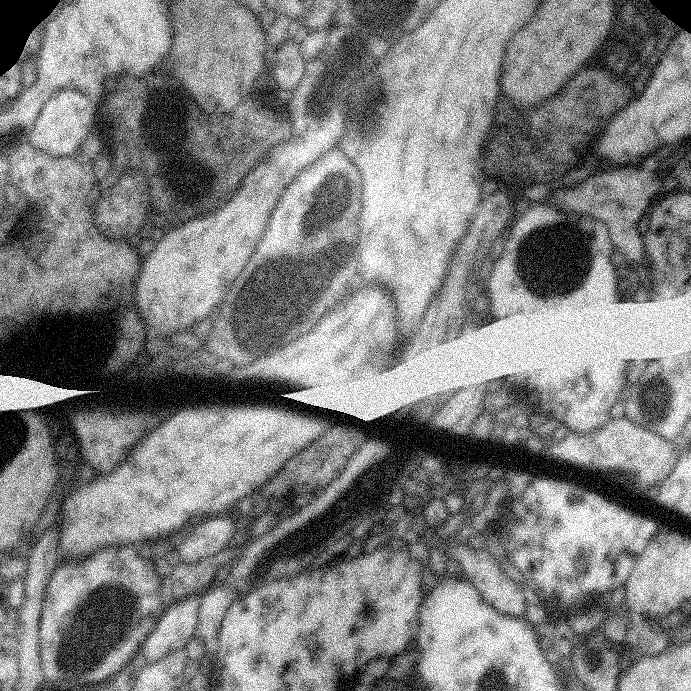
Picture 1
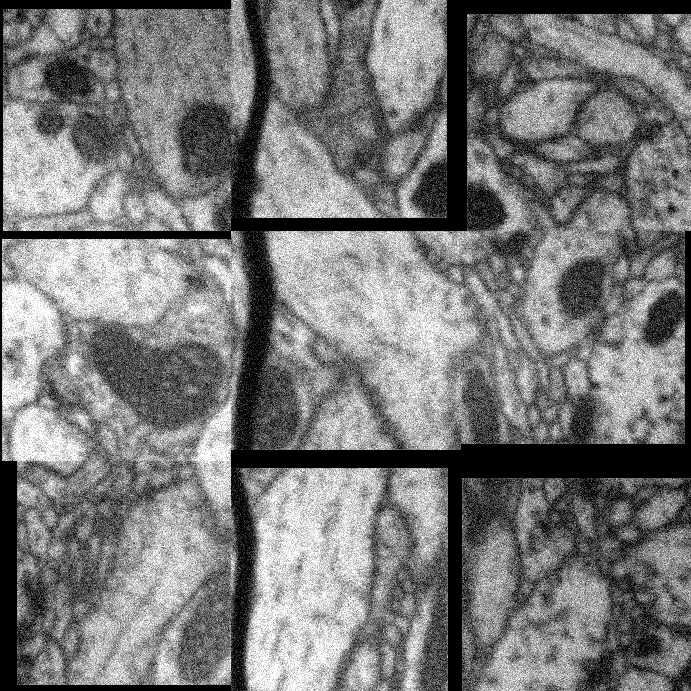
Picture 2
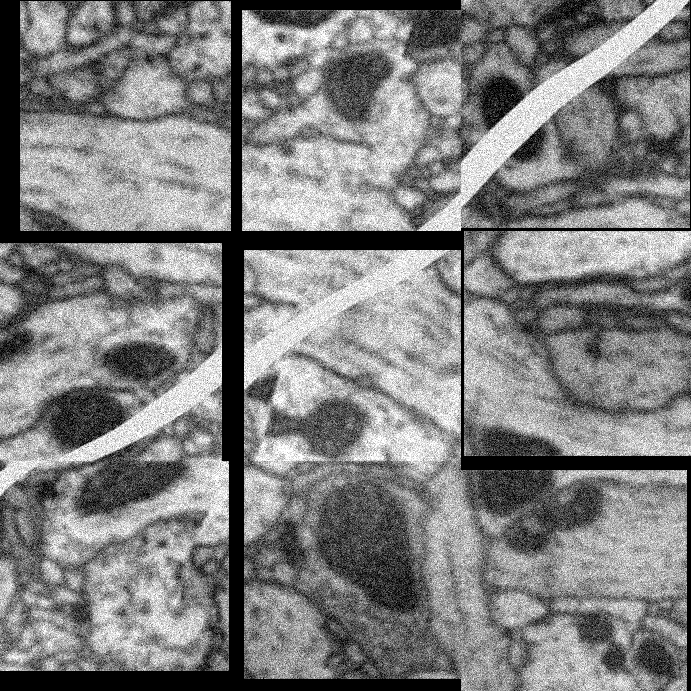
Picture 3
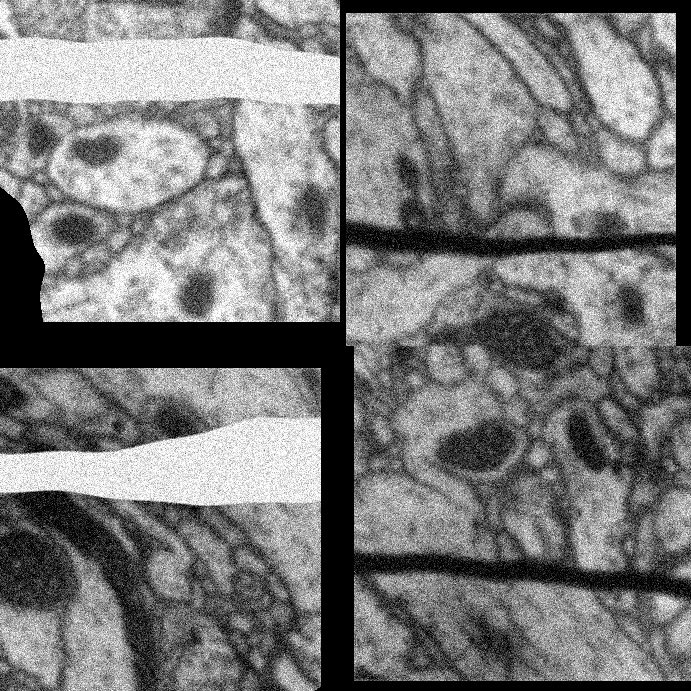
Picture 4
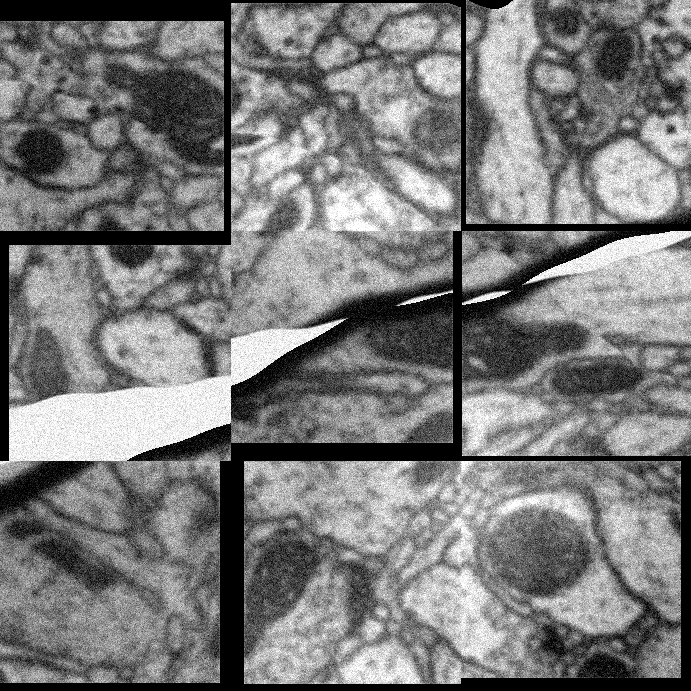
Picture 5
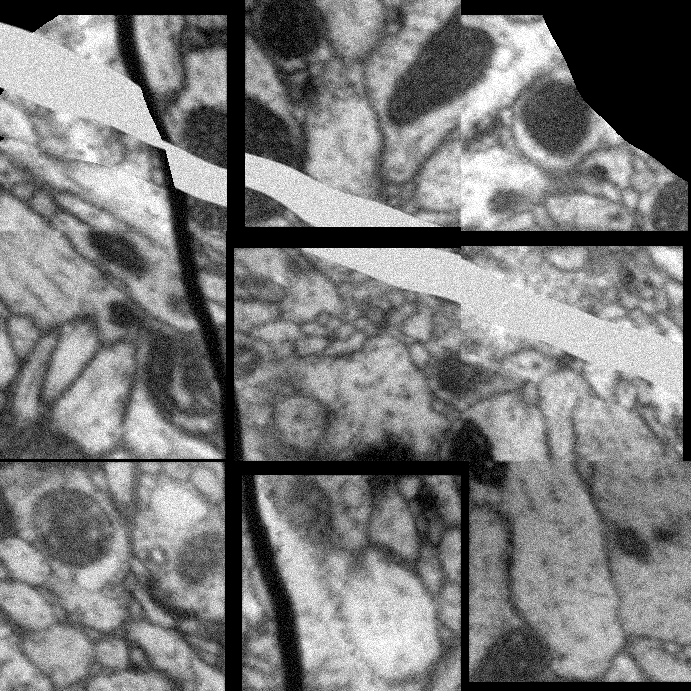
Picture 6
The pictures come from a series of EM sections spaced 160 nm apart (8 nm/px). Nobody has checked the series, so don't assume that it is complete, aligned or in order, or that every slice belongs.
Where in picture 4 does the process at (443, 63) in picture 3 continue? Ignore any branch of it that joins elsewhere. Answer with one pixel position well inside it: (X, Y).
(442, 357)

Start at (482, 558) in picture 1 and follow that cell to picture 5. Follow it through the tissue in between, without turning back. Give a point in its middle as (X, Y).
(446, 76)

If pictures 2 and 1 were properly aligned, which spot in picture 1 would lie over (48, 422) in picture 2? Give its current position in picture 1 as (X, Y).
(78, 118)

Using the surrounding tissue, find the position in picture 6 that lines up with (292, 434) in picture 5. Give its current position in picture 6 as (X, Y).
(376, 444)

